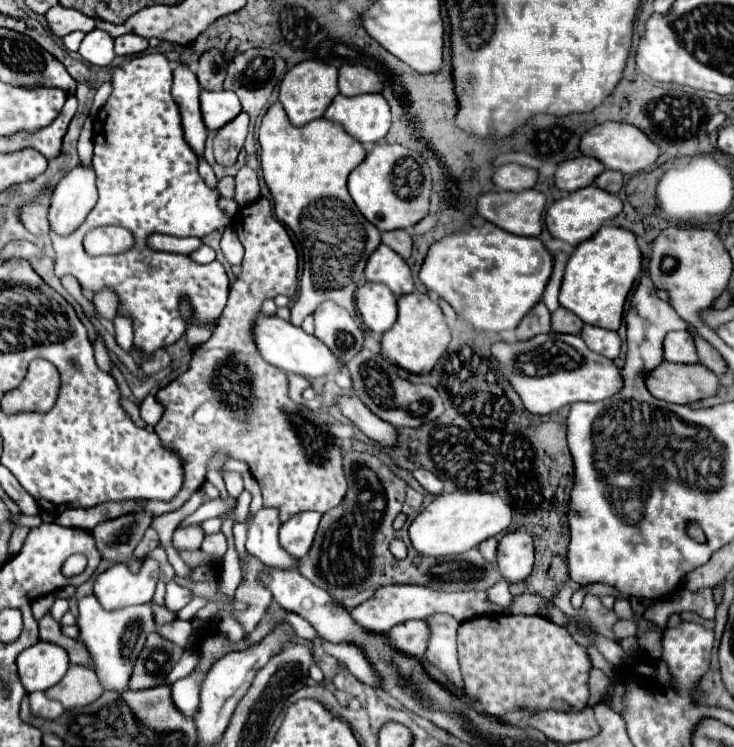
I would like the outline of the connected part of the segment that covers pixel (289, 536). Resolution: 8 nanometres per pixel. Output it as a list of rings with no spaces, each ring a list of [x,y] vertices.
[[[304,511],[304,513],[294,515],[286,523],[282,523],[280,525],[280,543],[282,543],[282,547],[288,553],[296,555],[296,557],[308,555],[308,551],[312,547],[312,539],[316,537],[320,519],[322,519],[322,513]]]

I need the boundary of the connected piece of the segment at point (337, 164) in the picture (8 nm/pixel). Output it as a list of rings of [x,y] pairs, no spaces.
[[[274,103],[262,117],[258,141],[262,175],[274,197],[274,213],[294,231],[304,259],[300,295],[290,309],[290,323],[300,327],[304,317],[326,299],[338,301],[356,317],[354,293],[368,255],[380,245],[380,231],[362,217],[346,189],[350,171],[366,157],[364,147],[340,125],[324,117],[304,127],[294,127],[280,103]]]

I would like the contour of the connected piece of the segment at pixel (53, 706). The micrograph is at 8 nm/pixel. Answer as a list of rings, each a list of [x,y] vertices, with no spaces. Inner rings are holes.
[[[30,693],[30,709],[32,709],[32,715],[48,721],[58,719],[64,713],[62,705],[48,699],[44,693]]]

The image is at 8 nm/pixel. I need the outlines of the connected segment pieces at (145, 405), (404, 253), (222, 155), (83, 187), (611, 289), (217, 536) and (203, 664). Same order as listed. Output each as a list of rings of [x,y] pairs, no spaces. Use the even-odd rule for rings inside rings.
[[[148,395],[148,397],[140,403],[140,417],[142,417],[148,425],[156,425],[158,419],[162,417],[162,405],[160,405],[152,395]]]
[[[398,229],[398,231],[382,233],[382,243],[388,245],[392,251],[396,251],[402,259],[408,259],[408,257],[410,257],[410,251],[412,251],[412,237],[410,237],[408,231]]]
[[[242,111],[232,123],[226,123],[214,135],[214,155],[220,165],[234,165],[248,133],[248,115]]]
[[[76,165],[54,189],[50,205],[50,225],[56,233],[72,233],[98,201],[96,173],[92,165]]]
[[[600,227],[596,235],[580,243],[570,255],[560,287],[560,305],[588,325],[618,331],[626,295],[640,273],[640,261],[642,255],[634,233],[620,227]]]
[[[214,533],[214,535],[206,535],[204,537],[204,543],[202,543],[202,551],[204,553],[210,553],[210,555],[216,555],[216,557],[222,557],[226,553],[226,537],[224,533]]]
[[[218,633],[216,635],[208,635],[206,639],[200,641],[200,649],[198,649],[200,651],[200,663],[198,663],[198,667],[202,671],[208,671],[212,667],[212,663],[216,659],[220,659],[222,655],[226,655],[230,651],[244,651],[248,647],[250,647],[250,643],[246,639],[242,639],[236,645],[232,645],[222,635],[218,635]]]

